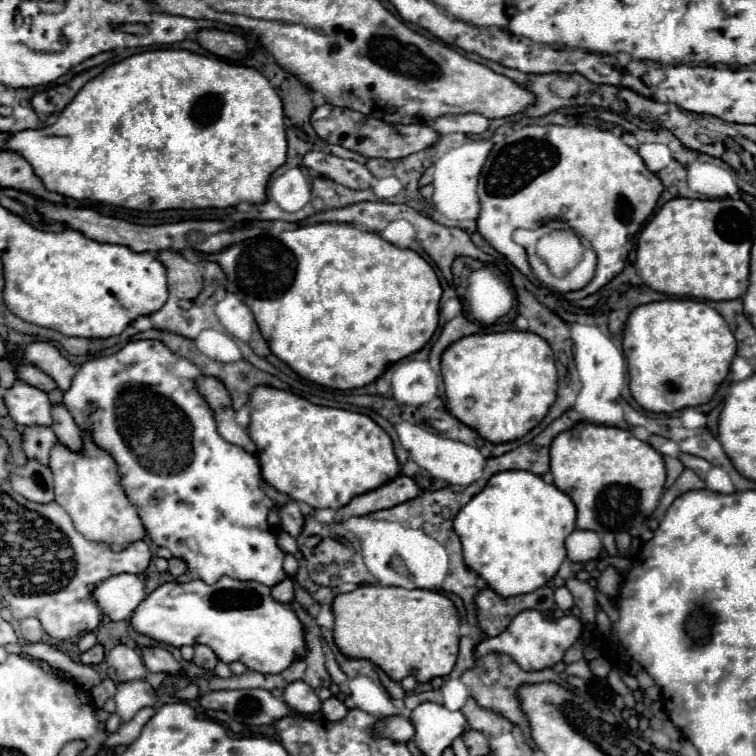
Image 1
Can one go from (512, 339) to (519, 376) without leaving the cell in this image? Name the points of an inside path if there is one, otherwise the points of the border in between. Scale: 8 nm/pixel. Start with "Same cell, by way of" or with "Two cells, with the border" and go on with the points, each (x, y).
Same cell, by way of (525, 342)

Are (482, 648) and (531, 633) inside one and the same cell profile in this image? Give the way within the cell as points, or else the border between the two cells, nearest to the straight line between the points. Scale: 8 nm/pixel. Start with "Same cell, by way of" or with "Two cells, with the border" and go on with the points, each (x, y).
Same cell, by way of (484, 646), (513, 650), (524, 642)

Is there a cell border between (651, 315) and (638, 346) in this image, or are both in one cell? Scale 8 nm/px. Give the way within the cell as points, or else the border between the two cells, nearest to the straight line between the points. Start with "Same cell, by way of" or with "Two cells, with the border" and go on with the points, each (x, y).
Same cell, by way of (639, 326)

